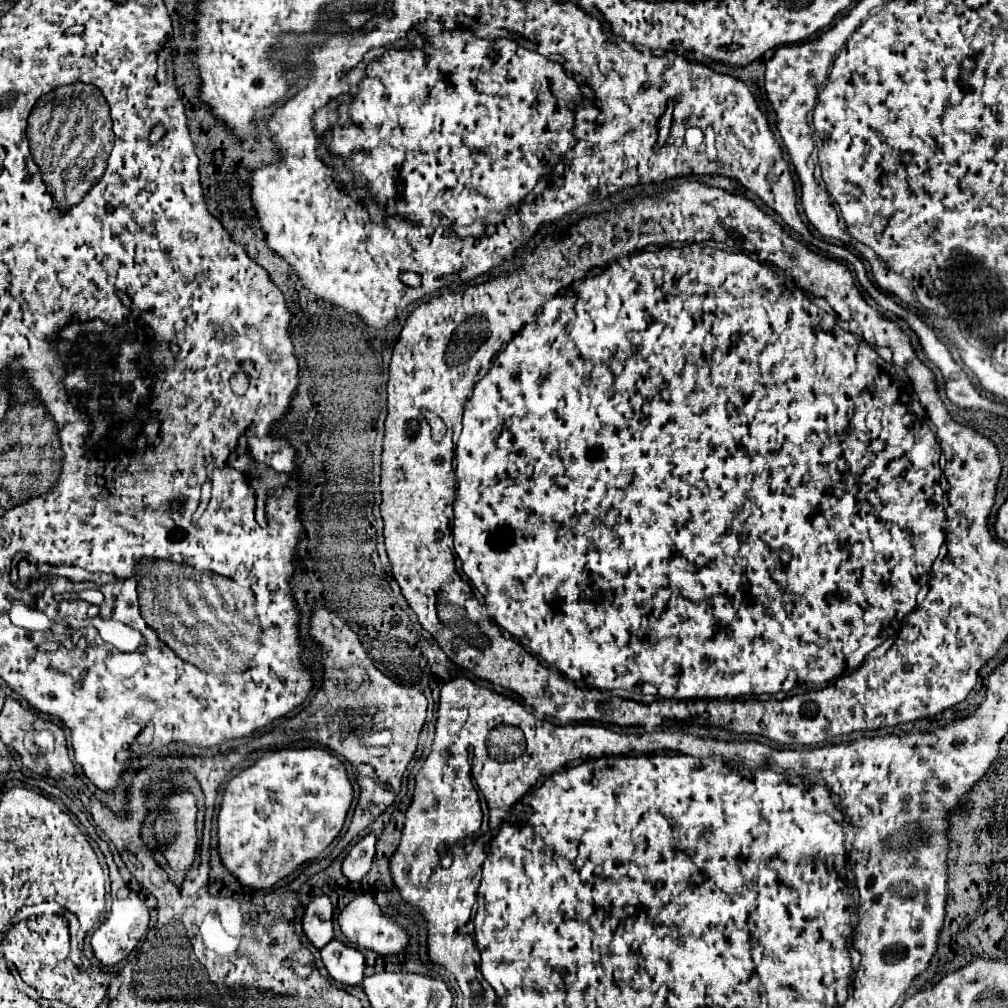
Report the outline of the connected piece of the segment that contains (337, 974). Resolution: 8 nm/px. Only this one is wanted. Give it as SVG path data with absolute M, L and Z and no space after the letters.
M336 939L330 941L326 947L322 947L322 961L332 979L338 983L360 985L364 979L366 969L364 955L358 949L348 947Z

